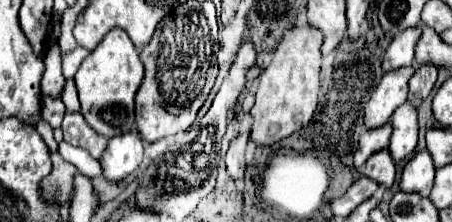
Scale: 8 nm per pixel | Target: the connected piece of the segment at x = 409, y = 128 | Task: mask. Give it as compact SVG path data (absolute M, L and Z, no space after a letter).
M405 102L403 106L399 106L399 110L395 110L395 114L391 116L391 126L393 134L389 152L393 160L401 162L411 158L417 148L417 132L419 132L417 110L411 106L411 102Z

